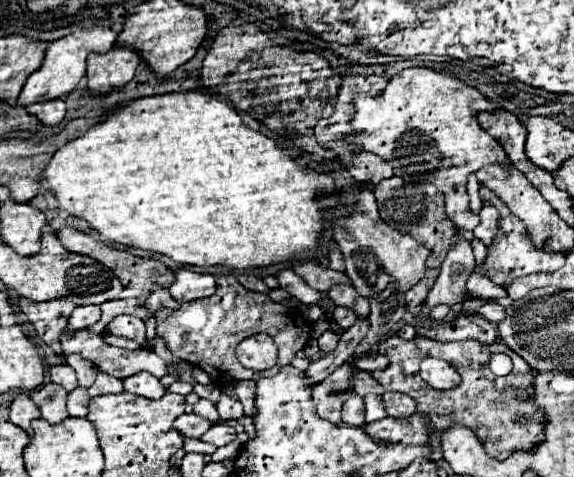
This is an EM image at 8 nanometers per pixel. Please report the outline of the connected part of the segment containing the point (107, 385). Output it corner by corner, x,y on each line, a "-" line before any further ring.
98,372
98,378
96,382
88,388
88,394
90,396
98,396
98,394
120,394
124,390
122,386
122,380
114,378
114,376
108,376
104,372

